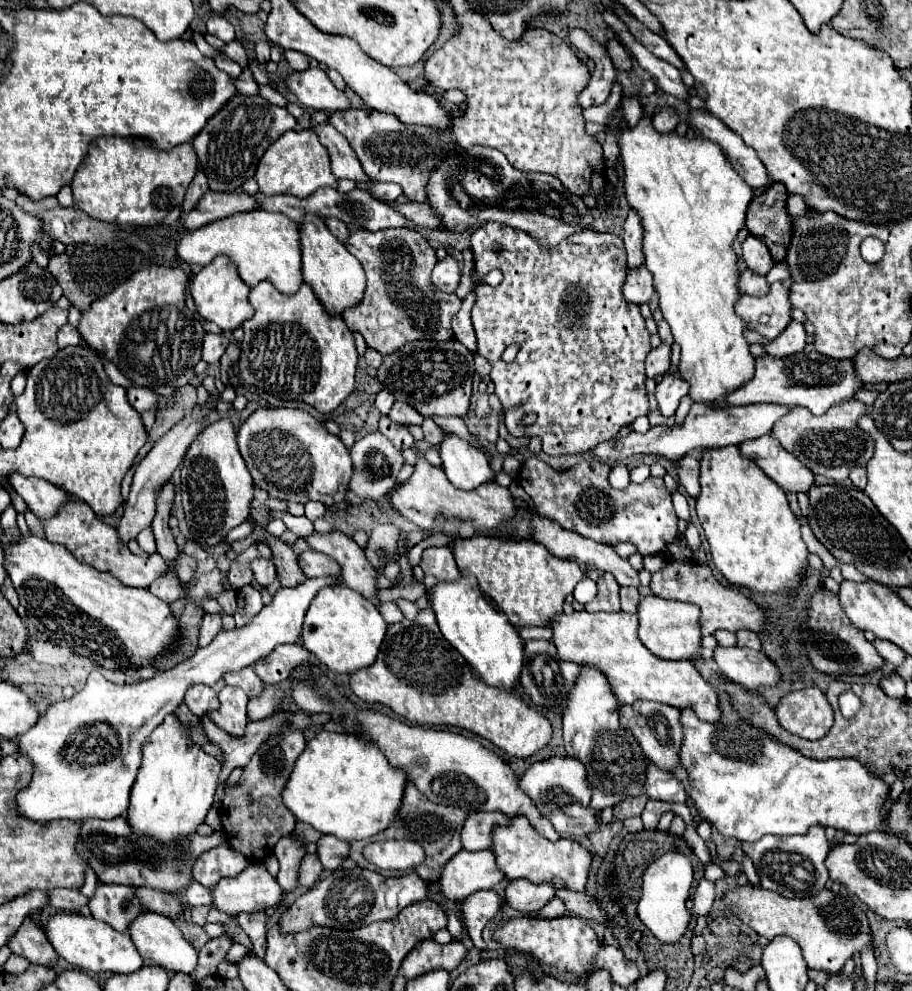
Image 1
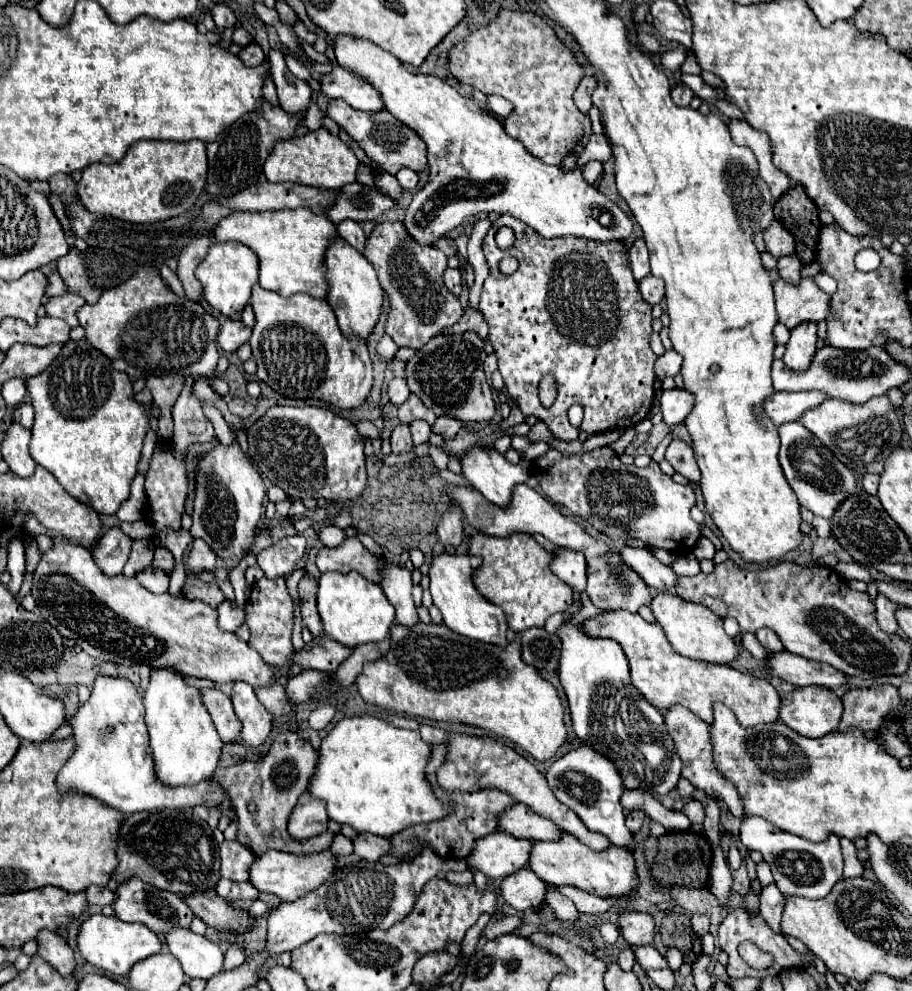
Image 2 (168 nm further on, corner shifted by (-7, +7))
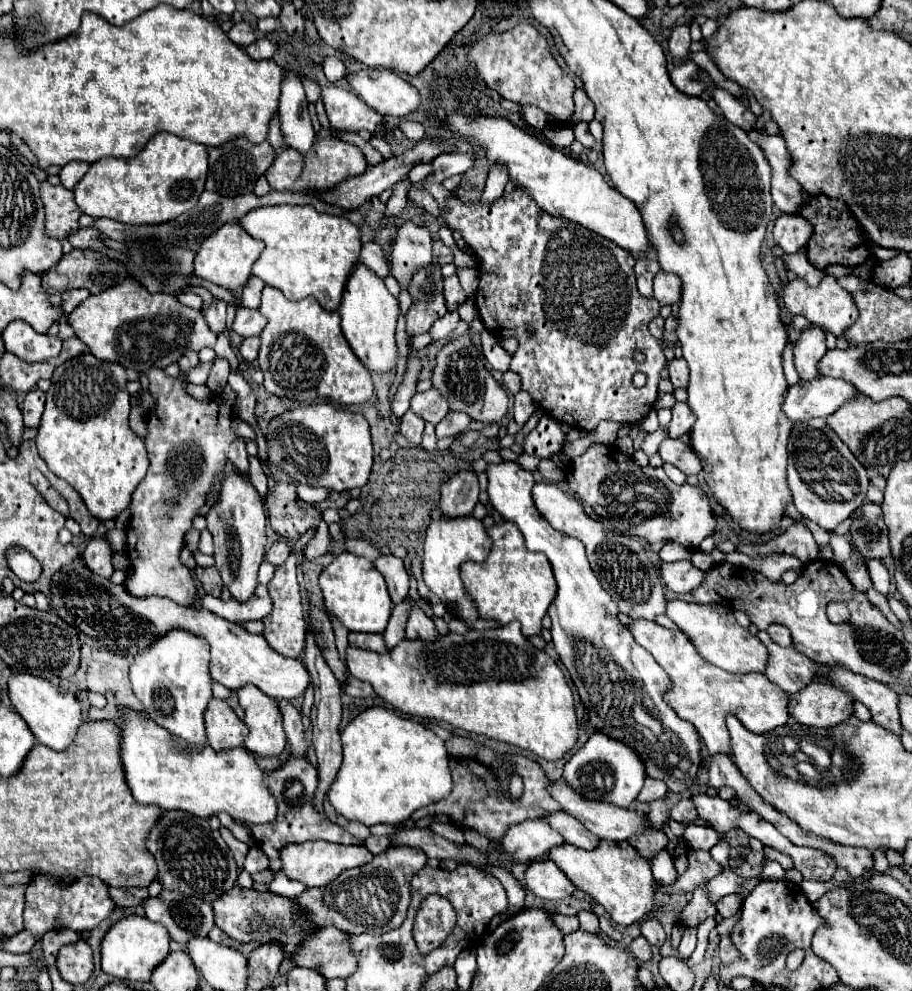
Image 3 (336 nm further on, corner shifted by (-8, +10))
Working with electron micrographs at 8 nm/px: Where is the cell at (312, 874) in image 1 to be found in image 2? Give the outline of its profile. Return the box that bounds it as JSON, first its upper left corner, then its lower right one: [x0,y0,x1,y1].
[331,834,353,856]

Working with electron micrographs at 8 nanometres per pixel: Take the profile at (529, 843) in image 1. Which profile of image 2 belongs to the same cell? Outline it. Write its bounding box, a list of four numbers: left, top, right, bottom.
[529,834,639,898]

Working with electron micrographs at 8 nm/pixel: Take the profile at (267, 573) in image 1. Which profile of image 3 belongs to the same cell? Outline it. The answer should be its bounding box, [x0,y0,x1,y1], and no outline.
[266,541,290,567]

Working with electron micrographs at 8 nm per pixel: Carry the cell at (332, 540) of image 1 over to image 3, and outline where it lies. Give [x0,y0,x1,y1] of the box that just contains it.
[406,601,438,641]

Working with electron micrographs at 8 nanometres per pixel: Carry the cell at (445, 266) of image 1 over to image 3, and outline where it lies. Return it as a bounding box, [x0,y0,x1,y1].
[444,275,466,311]

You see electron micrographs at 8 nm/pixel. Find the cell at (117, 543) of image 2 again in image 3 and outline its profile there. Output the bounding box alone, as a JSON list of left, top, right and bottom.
[82,535,114,579]

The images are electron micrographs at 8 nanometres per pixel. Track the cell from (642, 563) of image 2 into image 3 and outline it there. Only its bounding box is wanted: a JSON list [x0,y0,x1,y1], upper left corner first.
[660,561,704,595]

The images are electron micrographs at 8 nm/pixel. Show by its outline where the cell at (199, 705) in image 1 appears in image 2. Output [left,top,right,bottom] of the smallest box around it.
[203,688,241,742]

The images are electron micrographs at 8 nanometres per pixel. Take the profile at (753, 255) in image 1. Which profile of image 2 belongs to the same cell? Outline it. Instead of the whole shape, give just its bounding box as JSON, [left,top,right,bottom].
[763,220,795,258]

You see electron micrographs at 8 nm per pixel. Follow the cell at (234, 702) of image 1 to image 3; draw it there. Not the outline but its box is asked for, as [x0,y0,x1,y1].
[238,685,286,757]

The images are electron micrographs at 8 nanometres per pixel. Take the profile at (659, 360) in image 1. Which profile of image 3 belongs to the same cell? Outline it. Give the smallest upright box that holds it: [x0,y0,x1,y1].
[668,359,688,387]

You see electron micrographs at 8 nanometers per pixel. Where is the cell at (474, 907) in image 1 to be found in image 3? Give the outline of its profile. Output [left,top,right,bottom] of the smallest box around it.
[522,861,576,899]

